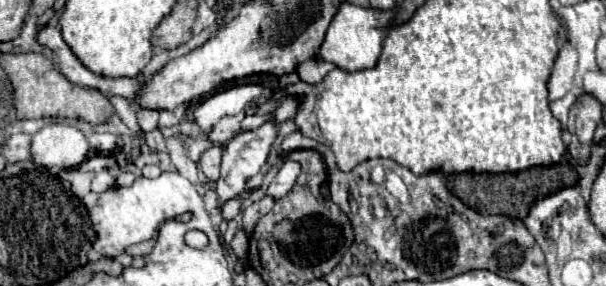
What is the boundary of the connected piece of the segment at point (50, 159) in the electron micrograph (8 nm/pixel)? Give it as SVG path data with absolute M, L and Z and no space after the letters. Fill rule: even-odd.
M48 124L32 136L34 162L46 168L76 168L86 160L88 150L88 140L76 126Z

